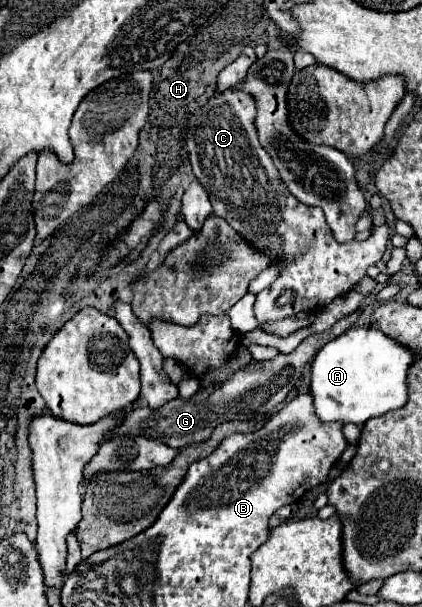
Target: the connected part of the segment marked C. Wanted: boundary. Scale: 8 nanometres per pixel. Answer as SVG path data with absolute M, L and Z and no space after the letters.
M227 90L217 92L207 100L203 108L199 108L187 126L187 150L189 160L195 178L201 182L201 186L209 192L209 200L213 204L213 214L225 218L243 238L249 242L255 242L255 248L269 252L271 250L271 232L279 233L281 248L279 248L280 260L284 260L284 252L288 252L287 266L283 274L277 278L277 282L271 284L269 290L261 290L255 300L255 318L259 324L279 320L285 316L291 316L299 310L319 310L325 304L329 304L333 298L349 292L361 278L367 276L367 268L377 264L383 258L383 252L391 238L391 224L385 222L381 226L373 226L373 234L365 242L347 242L339 244L327 226L323 210L315 206L307 206L297 202L281 182L271 158L263 150L263 146L257 140L257 130L253 126L255 118L255 104L249 94Z

